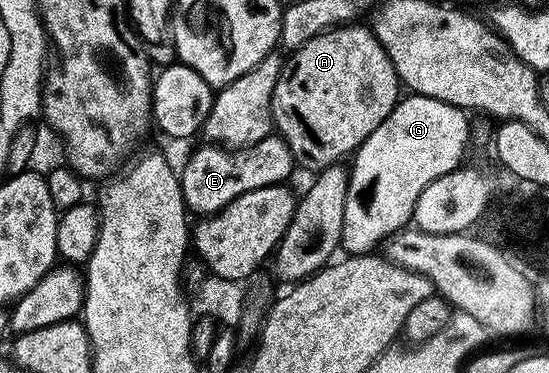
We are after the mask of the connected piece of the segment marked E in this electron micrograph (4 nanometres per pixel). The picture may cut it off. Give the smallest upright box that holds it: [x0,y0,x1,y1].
[178,136,294,216]

